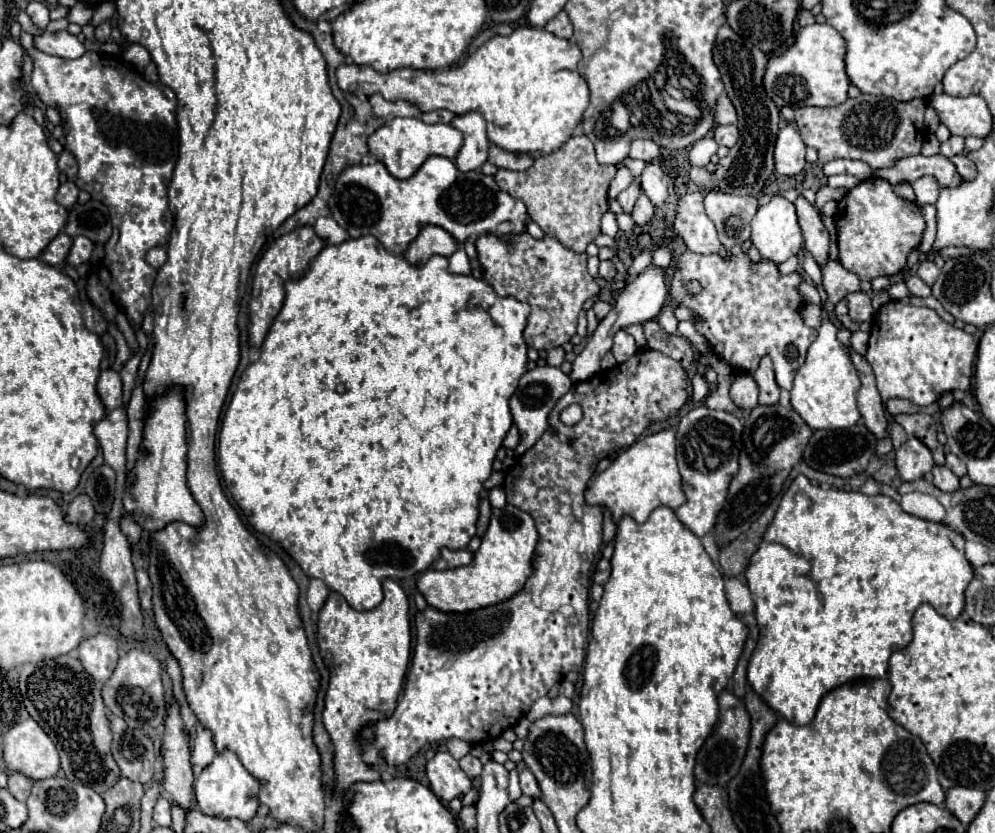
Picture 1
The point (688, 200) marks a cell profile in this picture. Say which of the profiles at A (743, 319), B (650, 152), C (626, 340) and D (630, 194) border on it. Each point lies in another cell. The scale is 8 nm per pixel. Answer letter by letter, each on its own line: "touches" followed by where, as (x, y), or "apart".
A: touches (701, 253)
B: apart
C: apart
D: apart

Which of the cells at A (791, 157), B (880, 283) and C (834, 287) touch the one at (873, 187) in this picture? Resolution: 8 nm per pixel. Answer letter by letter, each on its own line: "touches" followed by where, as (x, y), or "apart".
A: apart
B: touches (888, 276)
C: touches (849, 270)

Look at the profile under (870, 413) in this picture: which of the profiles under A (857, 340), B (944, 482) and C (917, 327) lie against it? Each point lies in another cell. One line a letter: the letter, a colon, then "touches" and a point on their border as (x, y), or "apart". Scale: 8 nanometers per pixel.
A: touches (857, 352)
B: apart
C: touches (874, 378)

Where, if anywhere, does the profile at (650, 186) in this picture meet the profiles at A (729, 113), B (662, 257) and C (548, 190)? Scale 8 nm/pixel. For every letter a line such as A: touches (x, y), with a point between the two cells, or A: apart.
A: apart
B: apart
C: apart

